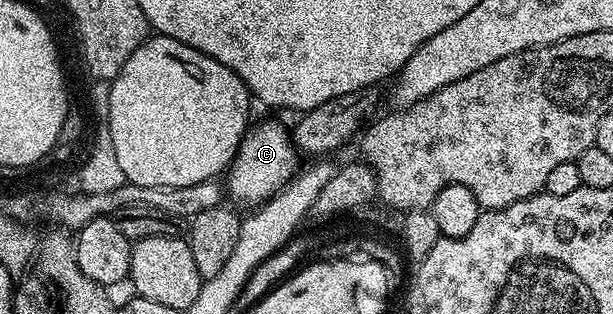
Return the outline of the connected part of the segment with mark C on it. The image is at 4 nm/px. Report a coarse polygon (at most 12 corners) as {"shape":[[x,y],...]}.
{"shape":[[253,122],[232,160],[227,194],[273,199],[302,156],[287,126]]}

